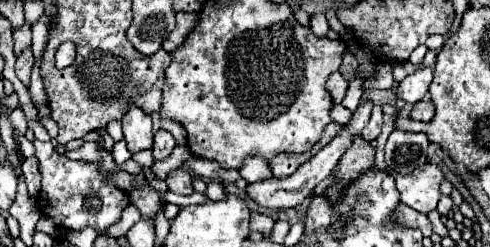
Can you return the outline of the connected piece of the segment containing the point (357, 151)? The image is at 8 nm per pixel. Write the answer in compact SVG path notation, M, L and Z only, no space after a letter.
M359 135L354 137L352 146L344 153L336 167L336 173L325 192L334 202L342 194L342 188L348 186L362 174L362 168L370 168L374 164L374 148Z

